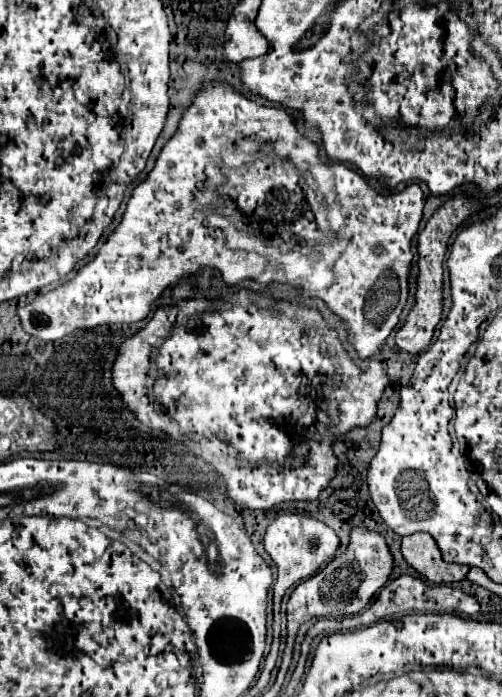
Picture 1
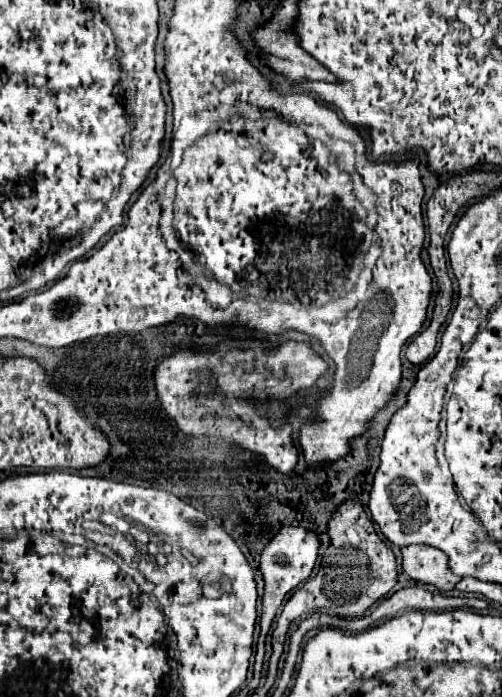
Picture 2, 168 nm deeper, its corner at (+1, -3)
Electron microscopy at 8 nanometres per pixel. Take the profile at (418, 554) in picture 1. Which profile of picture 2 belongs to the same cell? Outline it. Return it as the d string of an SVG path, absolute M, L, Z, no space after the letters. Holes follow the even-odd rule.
M407 545L403 553L403 571L419 583L433 585L439 591L451 591L459 583L459 575L451 573L447 555L427 545Z

